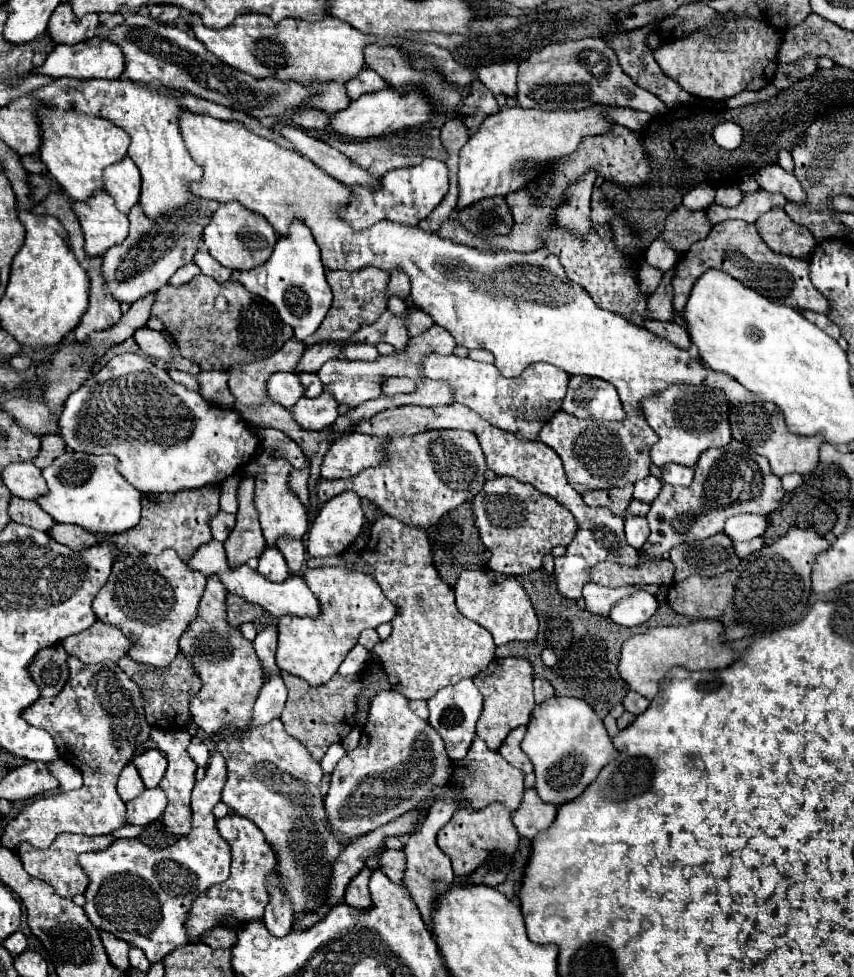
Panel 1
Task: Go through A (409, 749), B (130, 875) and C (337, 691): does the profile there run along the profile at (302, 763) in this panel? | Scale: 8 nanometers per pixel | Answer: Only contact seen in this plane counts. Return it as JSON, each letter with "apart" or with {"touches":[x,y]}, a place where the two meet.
{"A":{"touches":[328,823]},"B":{"touches":[225,770]},"C":{"touches":[297,740]}}

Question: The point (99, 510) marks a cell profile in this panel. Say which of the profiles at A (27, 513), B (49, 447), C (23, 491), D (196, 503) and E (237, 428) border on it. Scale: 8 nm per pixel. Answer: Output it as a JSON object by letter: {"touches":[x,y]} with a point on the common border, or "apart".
{"A":{"touches":[45,511]},"B":{"touches":[53,460]},"C":{"touches":[46,485]},"D":{"touches":[130,528]},"E":{"touches":[117,466]}}

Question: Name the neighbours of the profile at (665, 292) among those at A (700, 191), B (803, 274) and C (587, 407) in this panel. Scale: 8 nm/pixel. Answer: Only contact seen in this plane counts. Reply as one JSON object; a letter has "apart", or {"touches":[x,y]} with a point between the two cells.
{"A":"apart","B":{"touches":[673,290]},"C":"apart"}

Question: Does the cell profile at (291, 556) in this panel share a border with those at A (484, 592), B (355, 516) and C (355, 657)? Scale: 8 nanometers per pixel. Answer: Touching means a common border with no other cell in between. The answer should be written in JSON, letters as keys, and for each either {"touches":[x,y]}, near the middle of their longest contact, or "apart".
{"A":"apart","B":{"touches":[304,547]},"C":"apart"}

